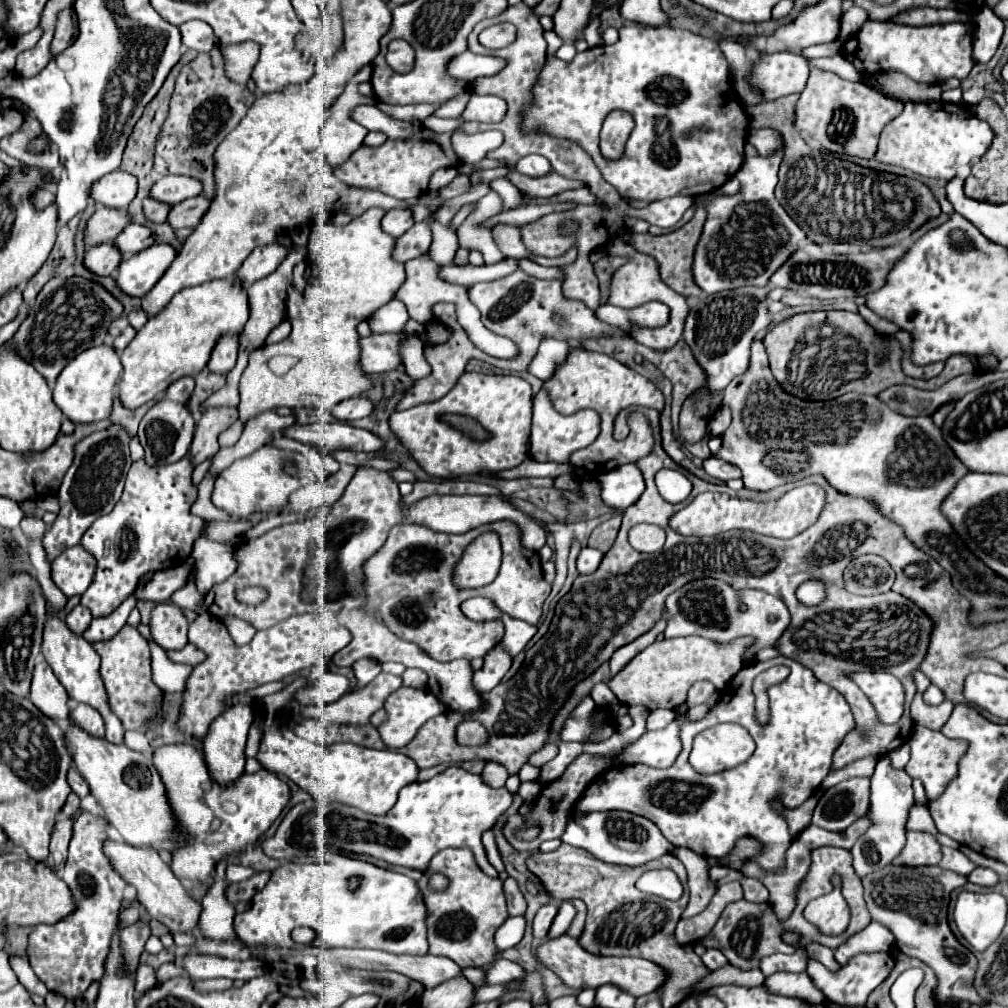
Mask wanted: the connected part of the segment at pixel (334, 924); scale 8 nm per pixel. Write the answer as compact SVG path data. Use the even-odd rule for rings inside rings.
M333 854L329 862L287 862L279 866L269 884L253 896L251 906L235 916L235 932L247 946L299 948L299 944L291 940L291 932L301 926L311 926L315 930L315 940L311 946L375 948L391 954L427 954L425 906L415 880L341 854Z

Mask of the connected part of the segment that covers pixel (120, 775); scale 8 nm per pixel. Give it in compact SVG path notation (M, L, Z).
M69 722L65 728L65 742L75 768L89 784L91 796L101 806L103 816L119 830L127 844L153 846L157 852L171 852L177 846L179 834L175 832L175 820L163 794L163 782L159 782L159 772L149 758L125 744L111 744L105 738L91 736L83 728L79 730L75 722Z

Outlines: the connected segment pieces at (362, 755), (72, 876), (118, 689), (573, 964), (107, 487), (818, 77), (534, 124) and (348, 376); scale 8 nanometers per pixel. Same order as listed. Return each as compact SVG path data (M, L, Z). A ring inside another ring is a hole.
M279 712L265 730L265 736L259 746L257 760L263 768L273 774L283 774L293 780L299 788L313 794L317 800L343 802L355 806L367 814L383 816L395 806L397 794L403 786L411 784L419 776L417 764L405 754L393 754L391 750L371 750L355 744L331 744L329 752L315 752L315 744L295 736L285 724L287 712Z
M83 812L73 824L73 838L69 844L69 858L59 872L61 880L69 886L75 910L57 924L39 924L29 934L27 960L37 978L67 1000L83 996L91 982L99 982L105 974L105 962L111 952L111 940L119 920L125 882L111 870L101 844L107 838L105 820Z
M125 624L113 638L93 642L95 652L101 656L101 680L107 692L107 702L111 712L121 720L125 730L143 730L143 718L157 710L161 700L159 688L153 682L151 674L151 654L147 640L137 632L137 628Z
M559 936L559 938L549 938L547 942L543 942L541 946L537 946L533 950L535 958L551 968L565 986L569 988L599 988L601 984L617 984L621 986L621 990L629 992L631 996L639 998L643 994L653 992L655 988L659 988L665 980L665 974L659 966L655 966L653 962L647 962L643 958L605 958L605 956L595 956L595 954L587 954L579 942L571 936Z
M113 426L111 430L95 432L83 438L77 446L75 460L71 468L65 472L61 488L59 488L59 516L49 532L43 536L43 548L47 554L47 560L53 562L65 548L79 544L85 530L99 518L113 510L113 506L119 502L125 476L131 466L129 456L129 432L123 426Z
M811 68L809 82L795 104L795 128L817 140L821 148L841 158L873 158L877 140L887 122L903 112L903 102L889 98L865 84L839 78L833 72ZM835 112L835 114L833 114Z
M625 26L625 28L619 28L619 40L613 44L613 46L595 46L595 48L589 48L585 52L579 52L571 62L563 62L559 60L557 56L547 56L547 62L543 66L543 70L539 72L535 84L531 86L531 102L523 106L521 110L521 132L523 134L547 134L547 136L553 136L553 138L565 138L565 140L573 140L577 142L595 162L595 166L599 168L601 176L617 188L617 192L625 198L625 200L663 200L663 198L669 198L669 196L699 196L699 194L707 194L707 192L713 192L717 190L719 186L723 186L729 178L733 178L733 174L737 172L737 168L741 166L743 162L743 146L745 146L745 140L747 140L747 134L749 134L749 122L747 122L747 114L743 114L743 108L741 108L741 102L735 98L735 92L733 96L729 94L731 90L731 82L727 78L727 60L723 56L723 52L719 50L717 42L715 40L709 40L709 38L703 38L703 36L697 36L697 34L691 34L687 30L673 30L673 28L643 28L643 26ZM707 82L725 82L721 84L719 88L707 88ZM611 110L627 110L633 120L635 120L635 128L629 136L629 142L627 142L627 148L625 148L625 154L621 160L617 162L611 162L611 160L603 160L601 154L599 154L599 130L601 130L601 124L605 120L605 116L611 112Z
M369 208L347 226L325 222L313 228L303 282L299 286L293 284L287 294L287 320L293 332L283 342L253 350L249 366L241 376L239 420L243 426L257 414L273 410L275 406L313 406L331 412L341 400L361 396L371 388L371 378L357 366L359 334L355 328L377 308L393 300L405 276L403 264L391 260L395 238L383 234L379 226L383 214L383 208ZM347 354L353 356L353 362L347 362ZM273 356L293 356L297 362L287 374L277 376L267 364Z

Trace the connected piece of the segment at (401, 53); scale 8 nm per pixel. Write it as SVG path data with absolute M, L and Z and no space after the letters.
M393 40L389 44L389 52L387 52L387 60L389 60L389 66L395 70L395 72L407 72L411 70L413 62L415 62L415 52L413 48L403 42L403 40Z

